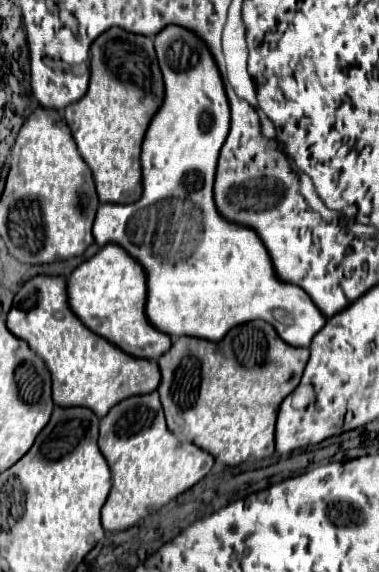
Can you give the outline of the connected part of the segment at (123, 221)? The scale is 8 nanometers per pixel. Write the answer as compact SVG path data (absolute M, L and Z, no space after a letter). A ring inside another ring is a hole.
M157 34L155 36L155 50L157 50L157 60L159 60L159 66L161 66L161 72L163 72L163 78L165 78L165 102L163 106L159 108L159 112L153 116L151 120L151 126L145 134L145 140L143 140L143 152L141 152L141 166L143 166L143 196L141 200L137 200L135 204L101 204L99 210L97 210L97 218L95 218L95 224L93 224L93 236L95 236L95 242L99 246L105 246L109 242L115 242L119 246L123 246L131 256L135 256L135 260L139 260L139 264L145 268L147 272L147 318L149 322L159 328L161 332L177 338L177 336L183 336L183 334L191 334L191 336L197 336L197 338L207 338L207 340L213 340L217 342L219 338L223 338L223 334L227 334L227 330L231 330L231 326L237 326L239 322L249 322L249 320L255 320L255 318L261 318L261 320L267 320L275 326L277 334L291 346L303 346L303 348L309 348L313 336L325 326L327 318L319 312L319 308L313 304L313 300L307 296L307 292L303 292L299 286L295 284L289 284L289 282L283 282L279 280L279 276L275 274L275 268L273 268L273 262L271 262L271 256L265 248L265 244L261 242L261 238L257 238L257 232L249 226L241 226L241 224L235 224L235 222L229 222L225 220L217 206L215 206L215 200L213 200L213 180L215 180L215 168L217 168L217 158L219 158L219 150L229 134L229 100L227 100L227 94L225 94L225 86L223 86L223 78L221 78L221 72L217 68L217 62L209 50L209 46L197 36L197 34ZM273 310L285 310L293 316L293 326L287 326L279 320L273 318Z

